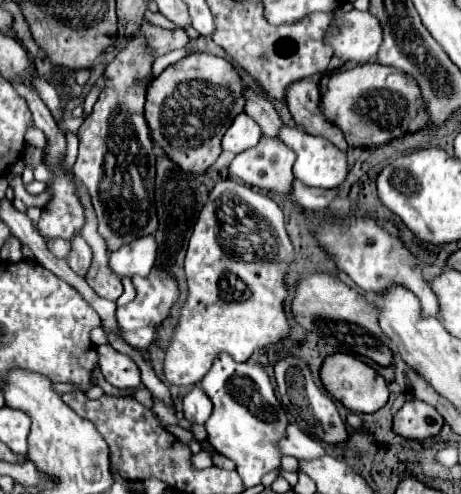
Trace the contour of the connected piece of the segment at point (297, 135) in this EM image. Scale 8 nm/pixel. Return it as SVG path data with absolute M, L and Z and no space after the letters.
M280 128L280 138L296 152L296 162L294 162L294 176L308 184L308 186L316 186L316 188L338 188L346 176L348 176L348 156L346 152L340 152L340 148L336 148L332 142L320 138L320 136L310 136L300 128Z

